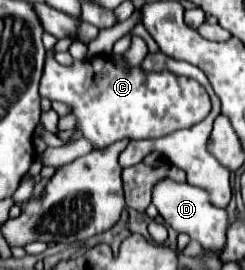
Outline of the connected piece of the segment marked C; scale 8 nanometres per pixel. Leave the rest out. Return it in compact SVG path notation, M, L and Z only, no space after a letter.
M48 55L40 95L66 103L78 119L76 130L82 132L96 151L120 139L162 137L202 121L210 111L208 93L198 81L178 77L170 71L144 71L140 65L132 67L124 57L122 65L118 65L114 57L104 55L72 61L68 67Z

